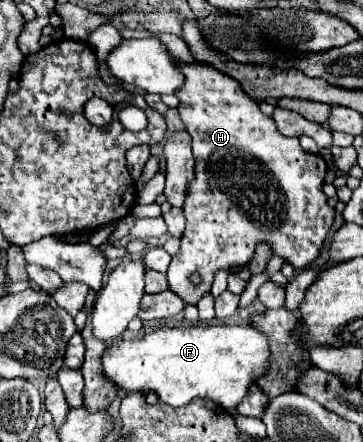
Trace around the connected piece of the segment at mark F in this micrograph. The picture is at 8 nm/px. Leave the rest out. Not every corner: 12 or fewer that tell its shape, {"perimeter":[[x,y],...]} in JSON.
{"perimeter":[[252,326],[114,342],[102,372],[170,406],[234,408],[266,372]]}

